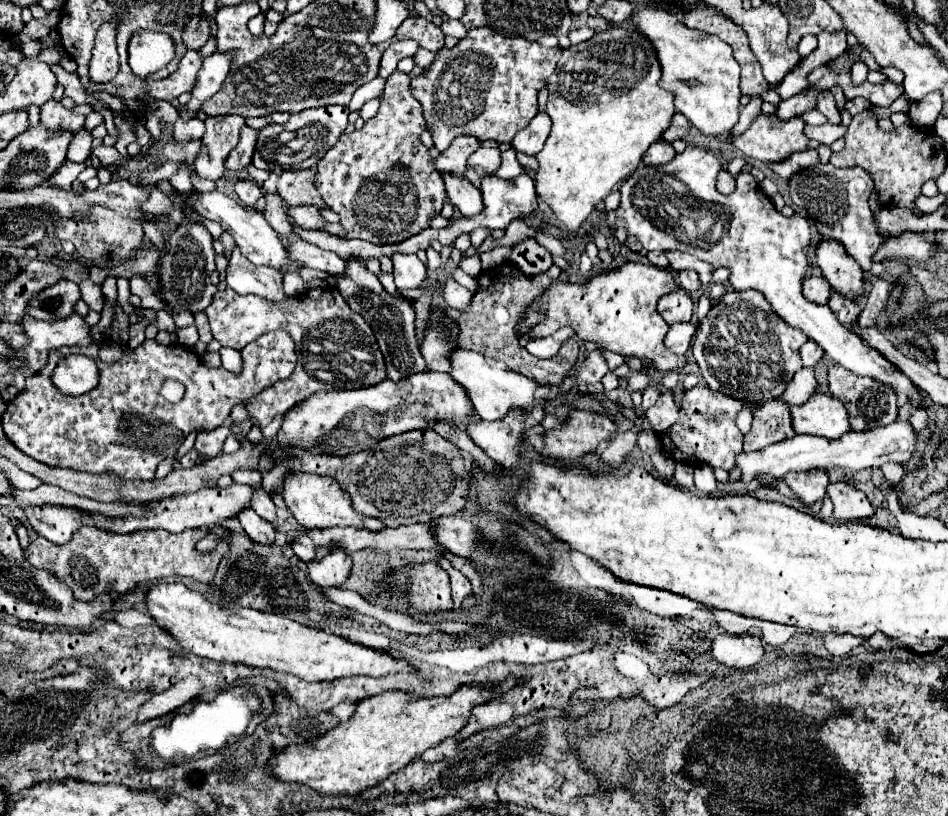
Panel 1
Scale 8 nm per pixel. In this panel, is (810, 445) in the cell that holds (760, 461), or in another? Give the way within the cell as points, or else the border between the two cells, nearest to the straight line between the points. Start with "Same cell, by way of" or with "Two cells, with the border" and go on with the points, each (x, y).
Same cell, by way of (784, 450)

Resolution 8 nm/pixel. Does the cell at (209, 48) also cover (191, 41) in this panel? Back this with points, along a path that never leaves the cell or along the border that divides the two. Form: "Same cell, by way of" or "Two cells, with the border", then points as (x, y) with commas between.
Two cells, with the border (198, 51), (210, 39), (210, 27), (212, 24), (212, 20), (215, 19)

